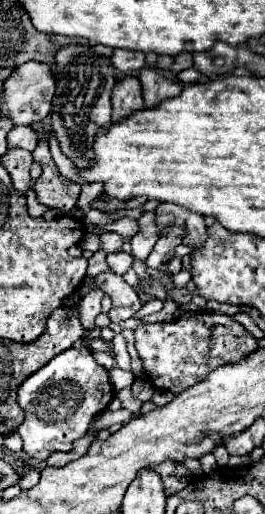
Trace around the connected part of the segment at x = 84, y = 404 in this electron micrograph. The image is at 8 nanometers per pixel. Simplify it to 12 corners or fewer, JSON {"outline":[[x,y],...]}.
{"outline":[[85,345],[19,387],[23,451],[47,461],[113,397]]}

